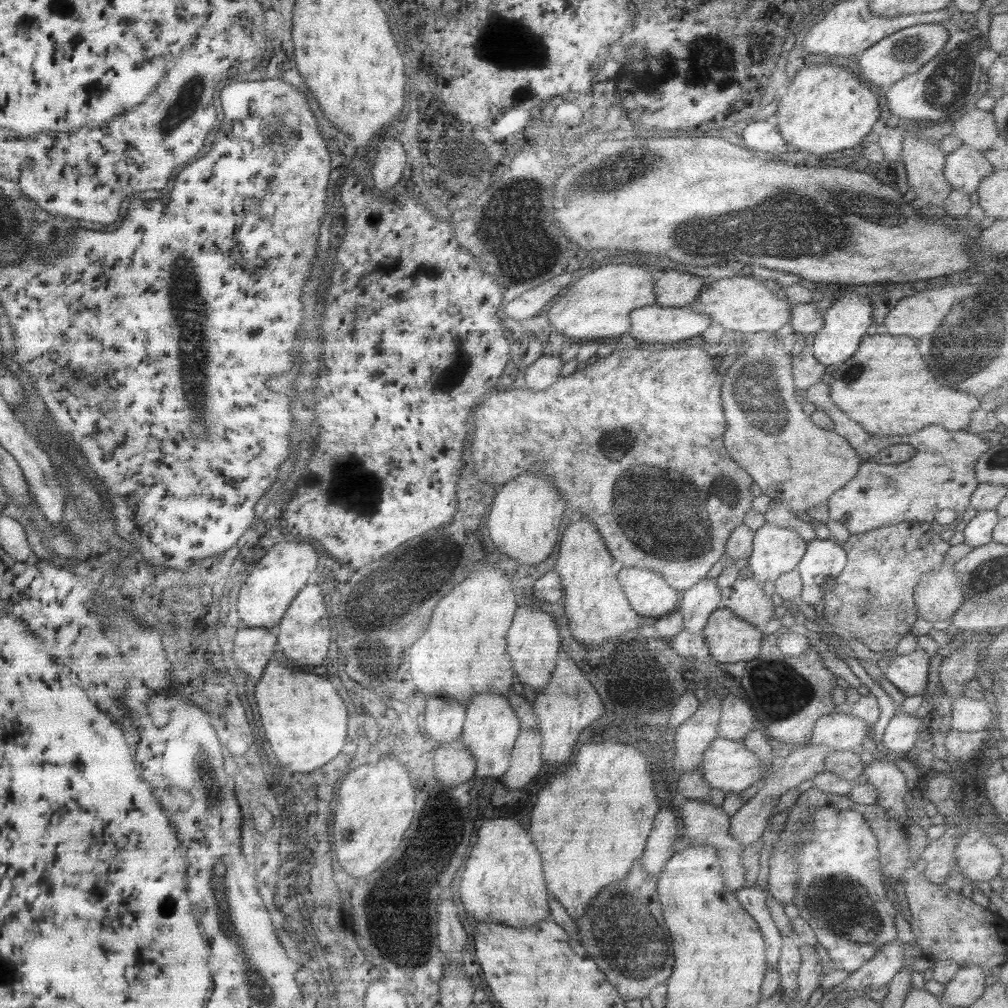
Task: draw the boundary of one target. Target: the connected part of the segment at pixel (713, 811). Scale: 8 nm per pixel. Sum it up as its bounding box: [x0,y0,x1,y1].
[677,799,746,893]

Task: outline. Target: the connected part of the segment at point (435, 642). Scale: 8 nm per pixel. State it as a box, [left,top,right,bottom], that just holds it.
[409,562,517,705]

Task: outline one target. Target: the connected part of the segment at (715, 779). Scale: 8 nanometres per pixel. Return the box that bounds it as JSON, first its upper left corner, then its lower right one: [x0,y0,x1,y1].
[699,738,760,793]

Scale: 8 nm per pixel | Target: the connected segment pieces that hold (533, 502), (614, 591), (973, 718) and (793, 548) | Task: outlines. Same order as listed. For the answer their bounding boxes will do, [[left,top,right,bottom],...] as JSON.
[[487,474,563,572],[554,518,654,650],[950,696,992,732],[747,523,806,587]]

